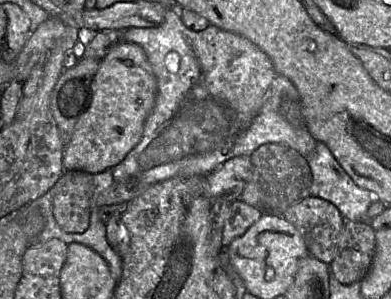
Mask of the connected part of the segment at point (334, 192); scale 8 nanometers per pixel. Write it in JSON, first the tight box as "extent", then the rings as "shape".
{"extent":[308,142,375,222],"shape":[[[316,142],[315,149],[308,159],[312,173],[311,195],[333,203],[345,221],[368,222],[367,211],[375,197],[366,189],[358,186],[340,165],[329,148],[322,142]]]}

